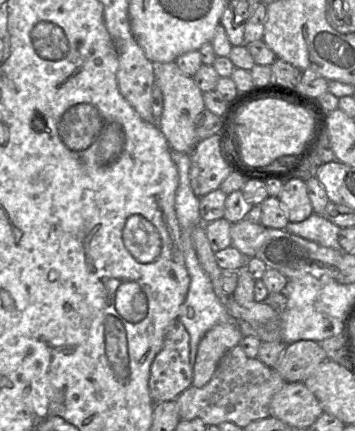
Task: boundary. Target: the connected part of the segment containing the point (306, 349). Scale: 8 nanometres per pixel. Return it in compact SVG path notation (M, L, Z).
M298 340L285 345L274 370L285 382L304 382L313 370L326 359L326 353L318 342Z

